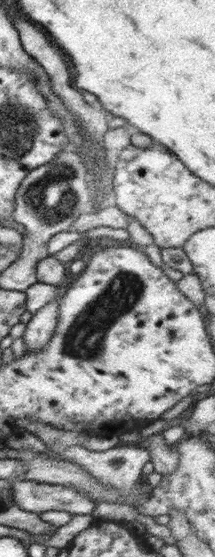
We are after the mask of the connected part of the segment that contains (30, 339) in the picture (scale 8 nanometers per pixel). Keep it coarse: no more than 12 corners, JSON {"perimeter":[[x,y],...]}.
{"perimeter":[[68,284],[26,324],[26,355],[34,355],[54,337],[58,308]]}

